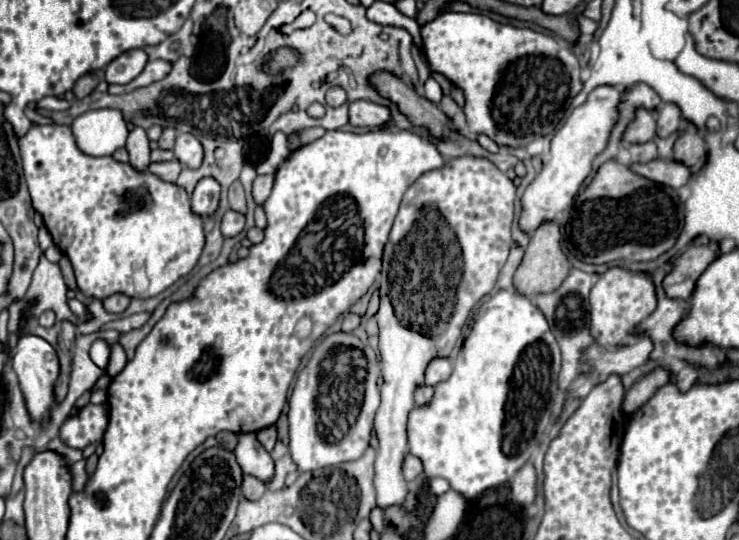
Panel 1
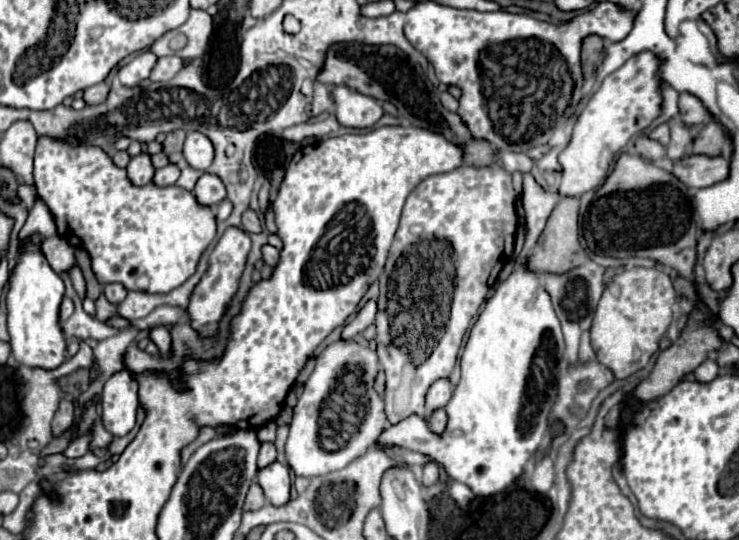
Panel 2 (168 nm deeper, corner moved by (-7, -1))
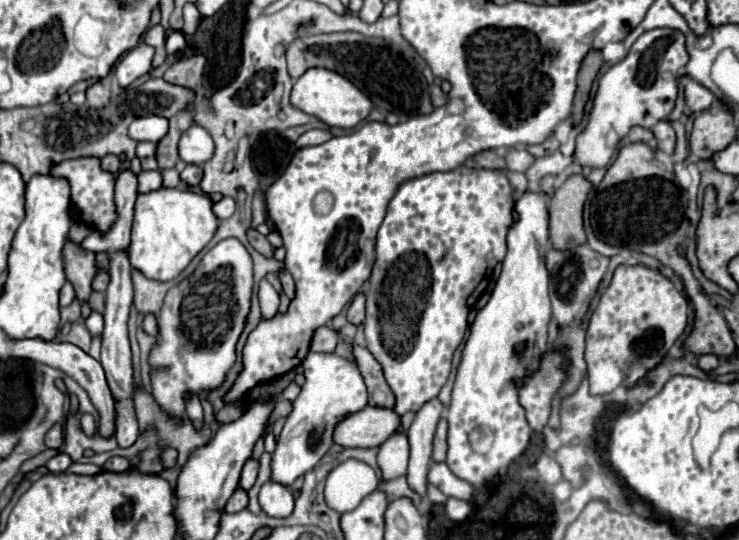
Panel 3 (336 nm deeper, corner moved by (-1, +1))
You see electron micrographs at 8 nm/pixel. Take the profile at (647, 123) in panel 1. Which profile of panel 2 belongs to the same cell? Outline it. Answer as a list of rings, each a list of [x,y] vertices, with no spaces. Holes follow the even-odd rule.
[[[659,124],[655,130],[649,132],[649,138],[651,140],[657,140],[663,146],[667,146],[669,144],[669,126],[667,124]]]

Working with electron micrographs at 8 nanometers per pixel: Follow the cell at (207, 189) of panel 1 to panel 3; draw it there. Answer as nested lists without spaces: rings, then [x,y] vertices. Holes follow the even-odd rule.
[[[187,164],[187,166],[181,170],[181,180],[183,180],[185,184],[189,184],[189,186],[197,186],[197,184],[201,182],[201,178],[203,178],[201,166],[191,166],[191,164]]]

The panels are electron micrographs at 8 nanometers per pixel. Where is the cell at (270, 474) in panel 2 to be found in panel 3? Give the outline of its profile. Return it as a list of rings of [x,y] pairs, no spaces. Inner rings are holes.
[[[277,482],[263,484],[259,492],[261,510],[273,518],[287,518],[293,512],[293,492]]]

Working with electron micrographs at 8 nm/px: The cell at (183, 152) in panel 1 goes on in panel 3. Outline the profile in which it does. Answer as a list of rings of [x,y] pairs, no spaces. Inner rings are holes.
[[[195,124],[191,126],[189,130],[185,130],[181,134],[181,140],[179,140],[179,158],[187,164],[197,164],[201,166],[203,162],[207,162],[211,156],[213,156],[213,140],[209,136],[209,132]]]

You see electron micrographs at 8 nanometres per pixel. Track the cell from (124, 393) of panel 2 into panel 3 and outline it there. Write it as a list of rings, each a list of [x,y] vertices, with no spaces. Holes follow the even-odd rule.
[[[127,170],[123,172],[117,182],[115,182],[115,208],[117,208],[117,220],[111,224],[107,232],[91,232],[81,246],[91,252],[103,252],[109,260],[107,272],[111,276],[109,286],[105,290],[107,298],[107,310],[105,310],[105,330],[103,330],[103,348],[101,348],[101,364],[107,374],[109,388],[115,398],[115,410],[117,410],[117,442],[121,448],[129,448],[135,444],[139,436],[139,426],[135,420],[135,410],[133,410],[133,364],[131,364],[131,348],[129,348],[129,338],[127,338],[127,320],[129,320],[129,308],[133,304],[133,282],[131,282],[131,264],[129,264],[129,240],[131,240],[131,224],[133,224],[133,206],[137,198],[137,176]]]

